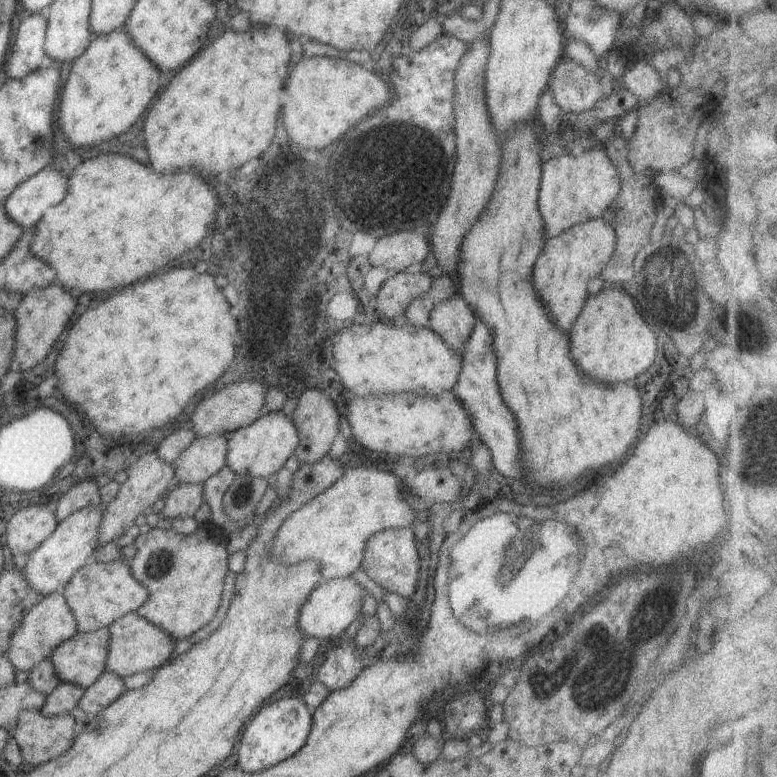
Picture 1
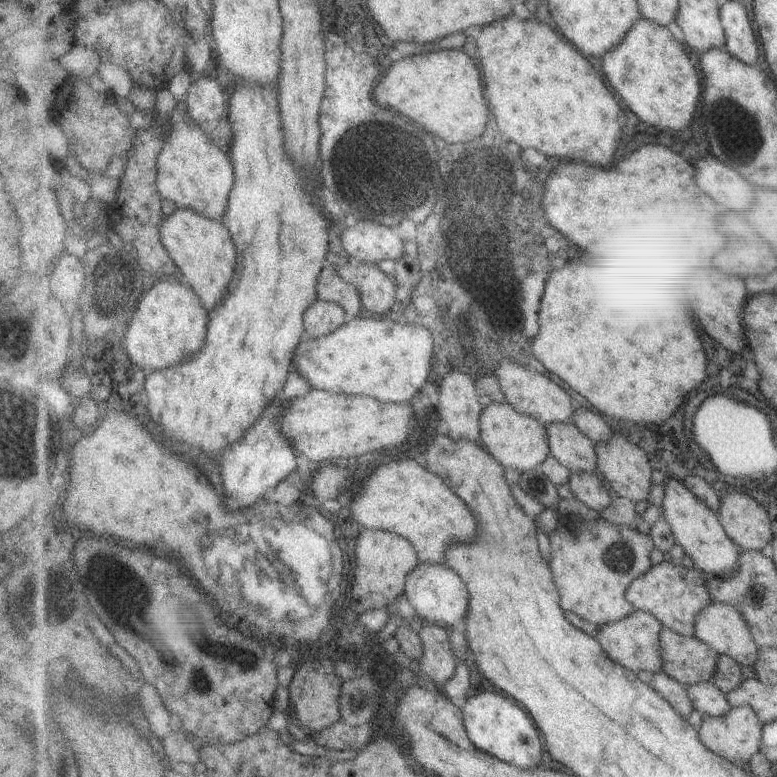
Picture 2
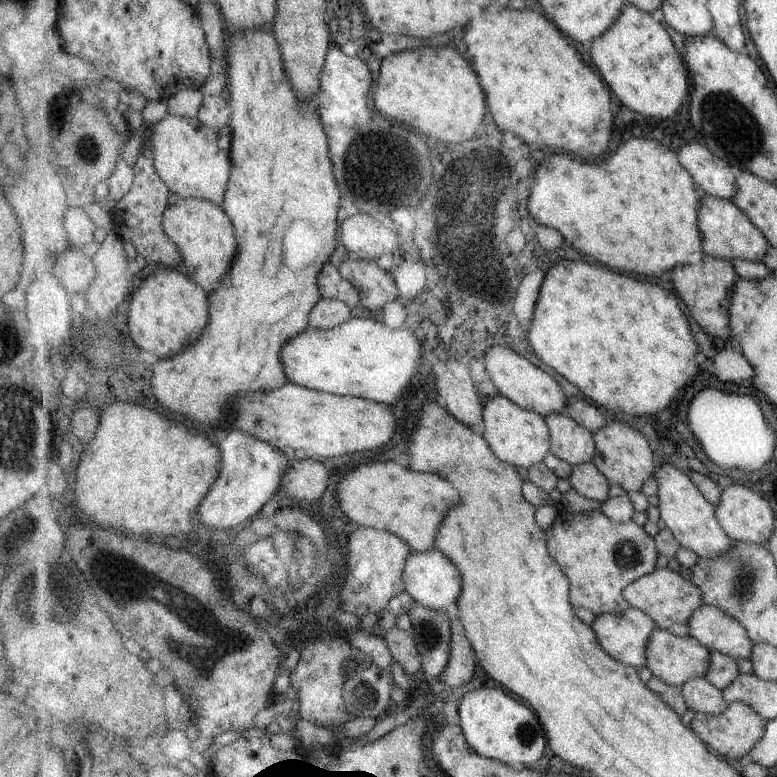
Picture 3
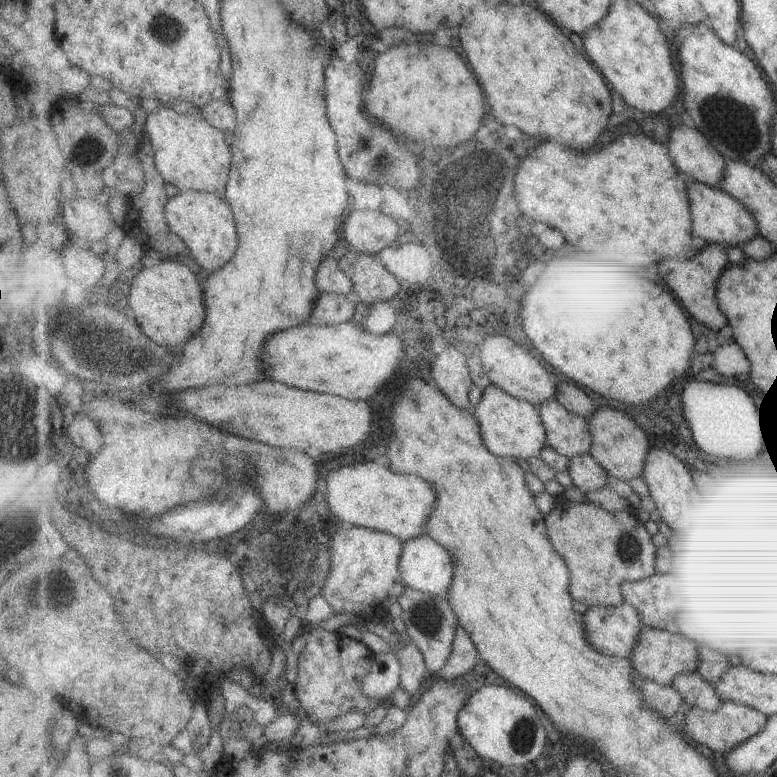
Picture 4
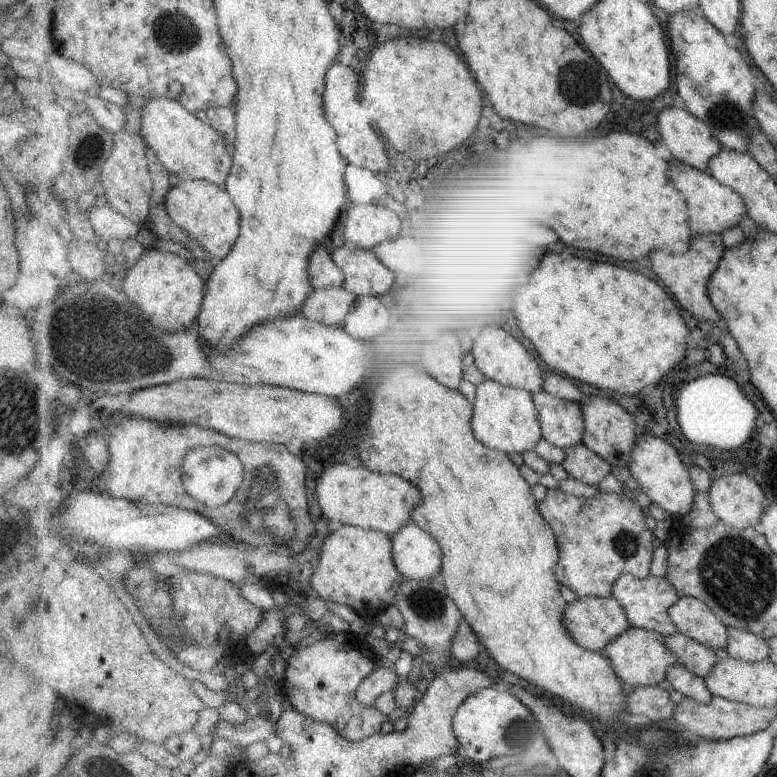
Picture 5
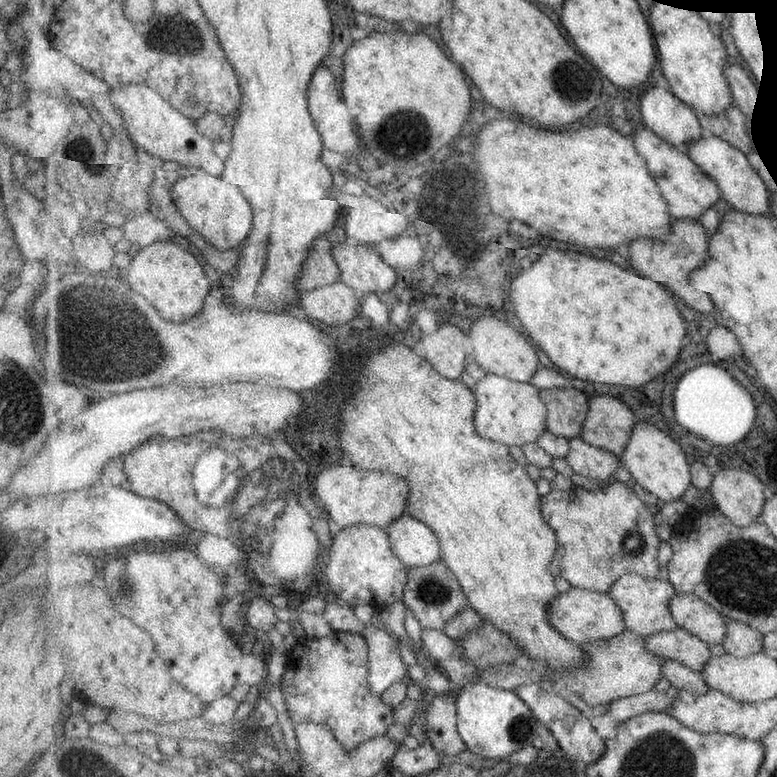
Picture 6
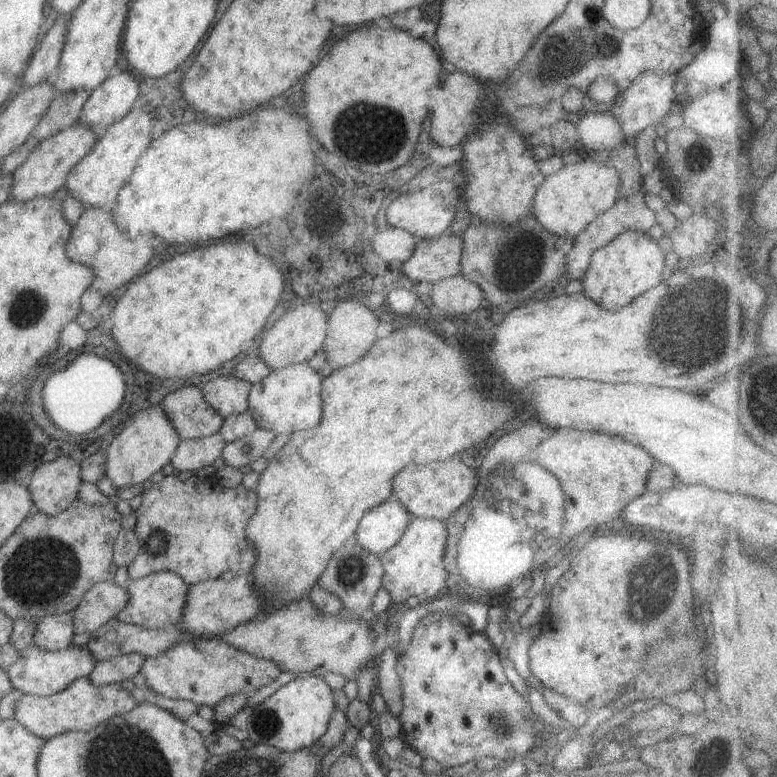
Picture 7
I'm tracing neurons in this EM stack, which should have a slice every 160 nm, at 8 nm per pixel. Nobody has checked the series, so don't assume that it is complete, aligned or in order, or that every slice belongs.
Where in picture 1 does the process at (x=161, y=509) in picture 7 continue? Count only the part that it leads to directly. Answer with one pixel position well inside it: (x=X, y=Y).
(x=184, y=574)

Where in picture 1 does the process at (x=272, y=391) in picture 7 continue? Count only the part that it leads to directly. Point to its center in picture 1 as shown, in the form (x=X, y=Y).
(x=259, y=451)

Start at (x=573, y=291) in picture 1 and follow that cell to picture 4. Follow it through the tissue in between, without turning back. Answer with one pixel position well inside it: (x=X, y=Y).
(x=205, y=220)

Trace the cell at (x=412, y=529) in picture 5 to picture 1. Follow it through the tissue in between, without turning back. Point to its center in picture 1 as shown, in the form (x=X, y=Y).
(x=327, y=611)

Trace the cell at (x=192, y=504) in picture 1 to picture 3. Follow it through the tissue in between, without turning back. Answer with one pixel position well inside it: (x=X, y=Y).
(x=587, y=479)

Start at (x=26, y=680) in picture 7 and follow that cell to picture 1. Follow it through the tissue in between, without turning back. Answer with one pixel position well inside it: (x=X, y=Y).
(x=0, y=707)

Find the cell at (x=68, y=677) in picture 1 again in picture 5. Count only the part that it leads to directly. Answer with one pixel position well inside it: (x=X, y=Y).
(x=640, y=658)

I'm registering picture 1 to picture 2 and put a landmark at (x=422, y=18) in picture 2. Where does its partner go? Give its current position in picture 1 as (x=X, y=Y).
(x=354, y=18)

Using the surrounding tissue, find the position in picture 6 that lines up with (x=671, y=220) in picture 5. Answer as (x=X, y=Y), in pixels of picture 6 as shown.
(x=663, y=218)

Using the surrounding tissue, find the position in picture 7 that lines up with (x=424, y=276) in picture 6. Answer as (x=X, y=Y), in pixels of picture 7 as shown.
(x=360, y=274)

